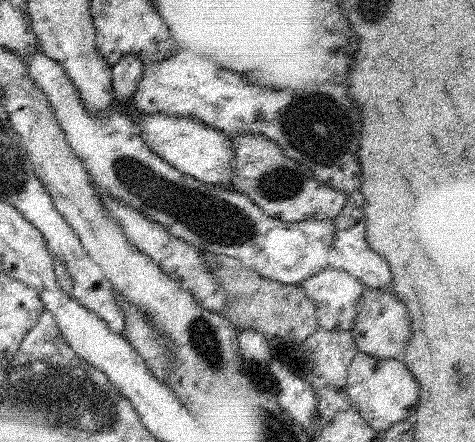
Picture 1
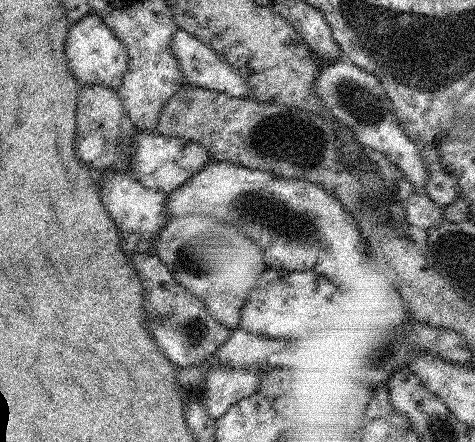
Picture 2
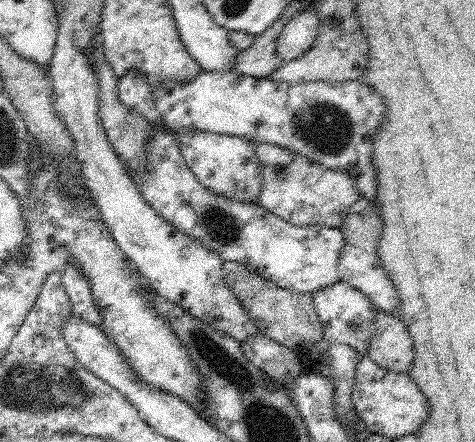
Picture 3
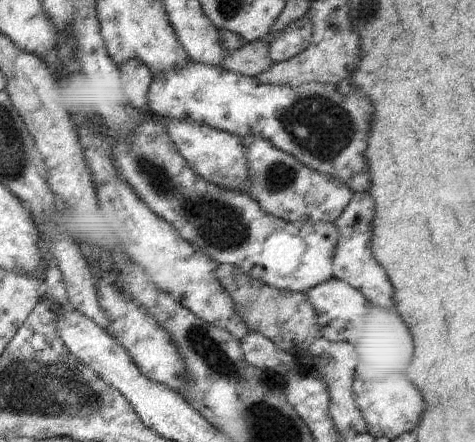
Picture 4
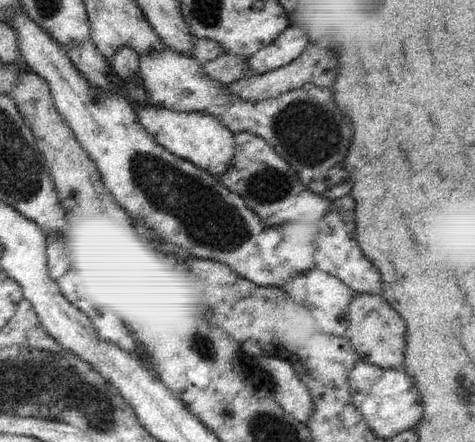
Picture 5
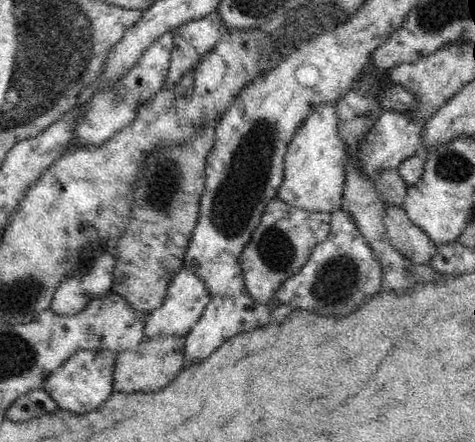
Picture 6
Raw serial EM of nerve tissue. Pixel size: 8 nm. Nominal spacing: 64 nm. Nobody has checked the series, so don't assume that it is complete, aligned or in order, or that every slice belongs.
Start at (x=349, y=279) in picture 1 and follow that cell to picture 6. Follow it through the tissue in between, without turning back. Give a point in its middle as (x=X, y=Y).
(x=186, y=301)

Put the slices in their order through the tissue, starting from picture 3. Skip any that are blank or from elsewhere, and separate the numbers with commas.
3, 4, 1, 5, 6, 2

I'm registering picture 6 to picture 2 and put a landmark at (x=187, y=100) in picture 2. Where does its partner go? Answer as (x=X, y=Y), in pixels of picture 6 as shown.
(x=125, y=282)

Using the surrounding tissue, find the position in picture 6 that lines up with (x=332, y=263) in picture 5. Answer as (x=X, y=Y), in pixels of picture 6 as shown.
(x=208, y=321)

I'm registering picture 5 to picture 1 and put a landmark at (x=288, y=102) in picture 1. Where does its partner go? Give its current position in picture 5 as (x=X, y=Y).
(x=282, y=106)

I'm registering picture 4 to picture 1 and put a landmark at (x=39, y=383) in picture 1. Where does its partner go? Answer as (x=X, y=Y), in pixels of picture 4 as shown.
(x=29, y=376)

